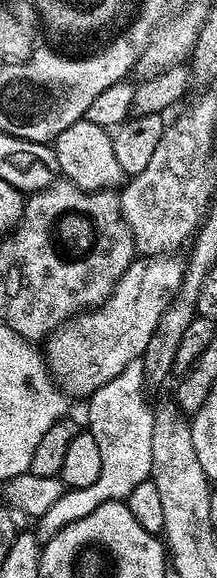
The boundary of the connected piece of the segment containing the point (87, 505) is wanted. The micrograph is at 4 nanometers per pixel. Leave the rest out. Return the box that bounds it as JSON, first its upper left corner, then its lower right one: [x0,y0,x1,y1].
[37,359,155,538]

